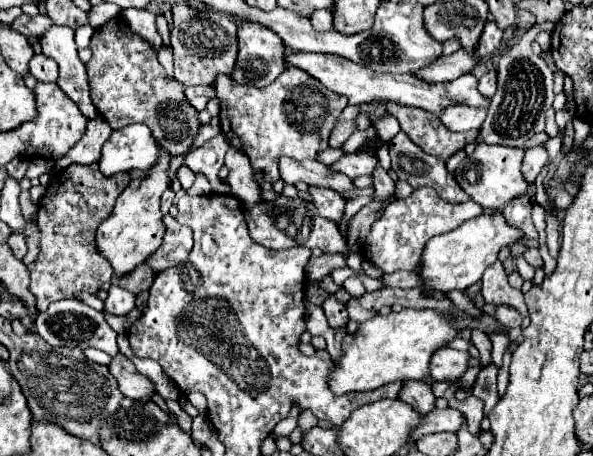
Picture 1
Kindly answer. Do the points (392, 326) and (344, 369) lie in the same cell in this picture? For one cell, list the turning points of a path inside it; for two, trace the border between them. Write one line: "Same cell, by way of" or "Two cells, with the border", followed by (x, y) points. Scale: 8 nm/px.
Same cell, by way of (370, 352)

